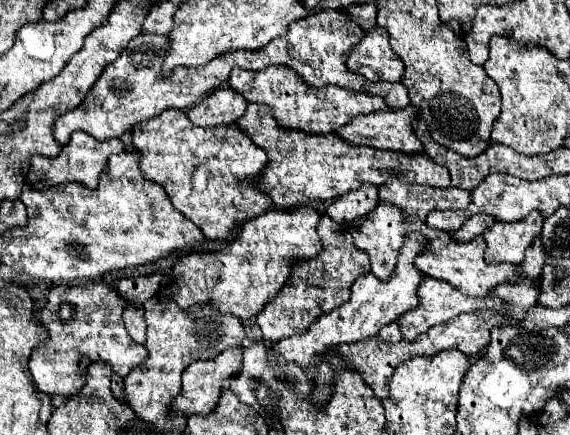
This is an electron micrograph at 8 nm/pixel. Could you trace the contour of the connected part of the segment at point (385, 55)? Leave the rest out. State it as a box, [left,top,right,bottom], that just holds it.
[346,26,404,82]

